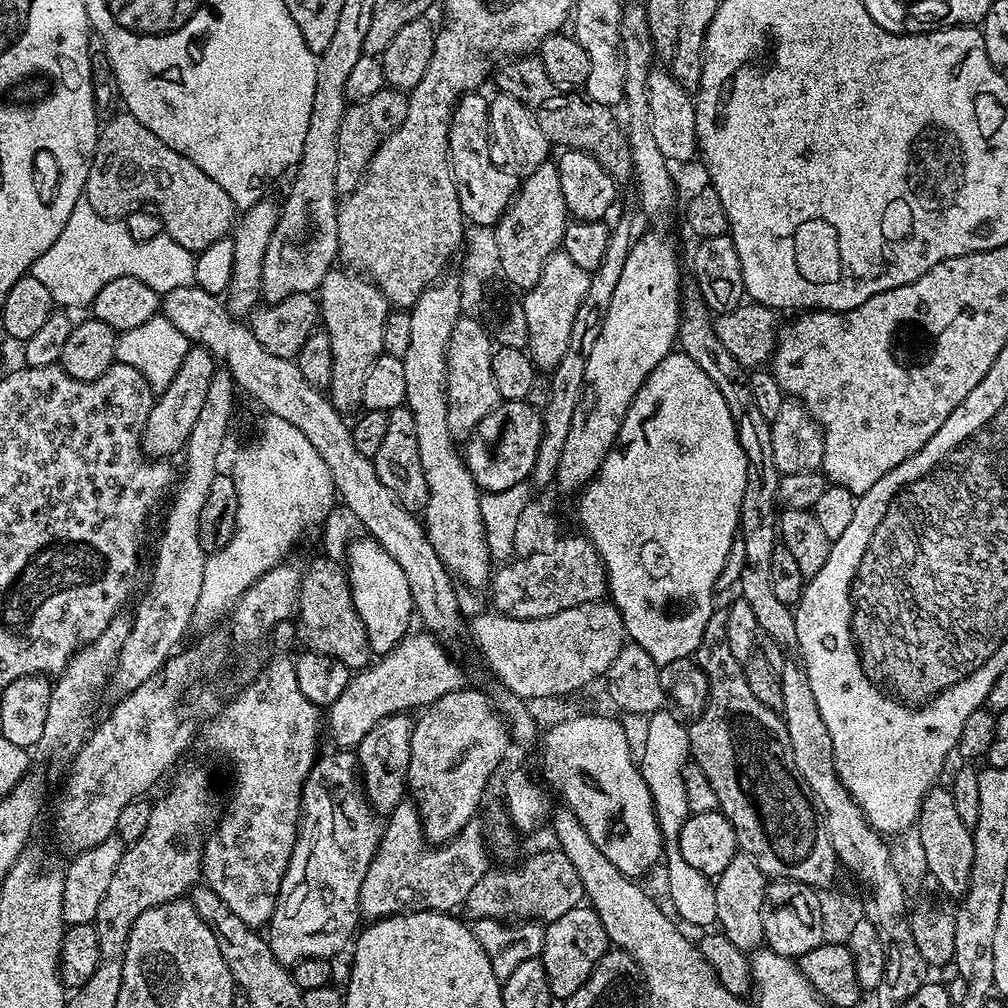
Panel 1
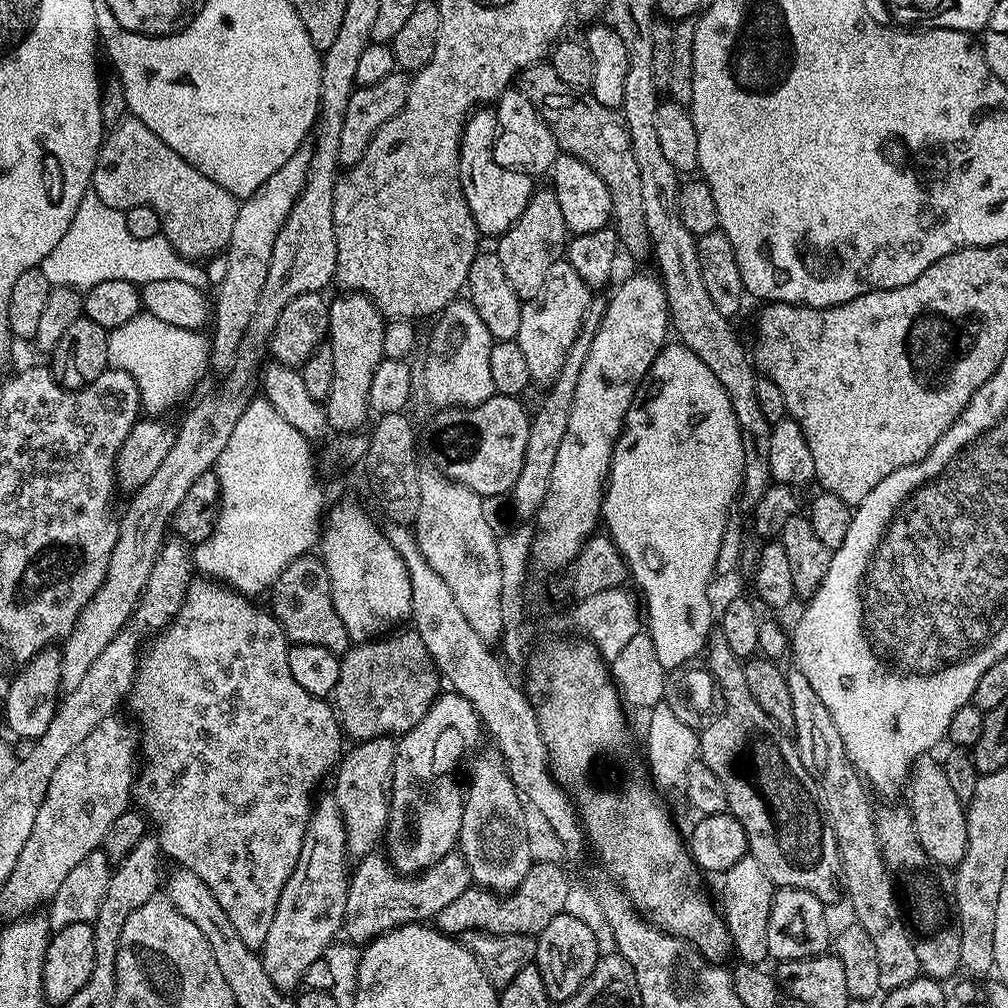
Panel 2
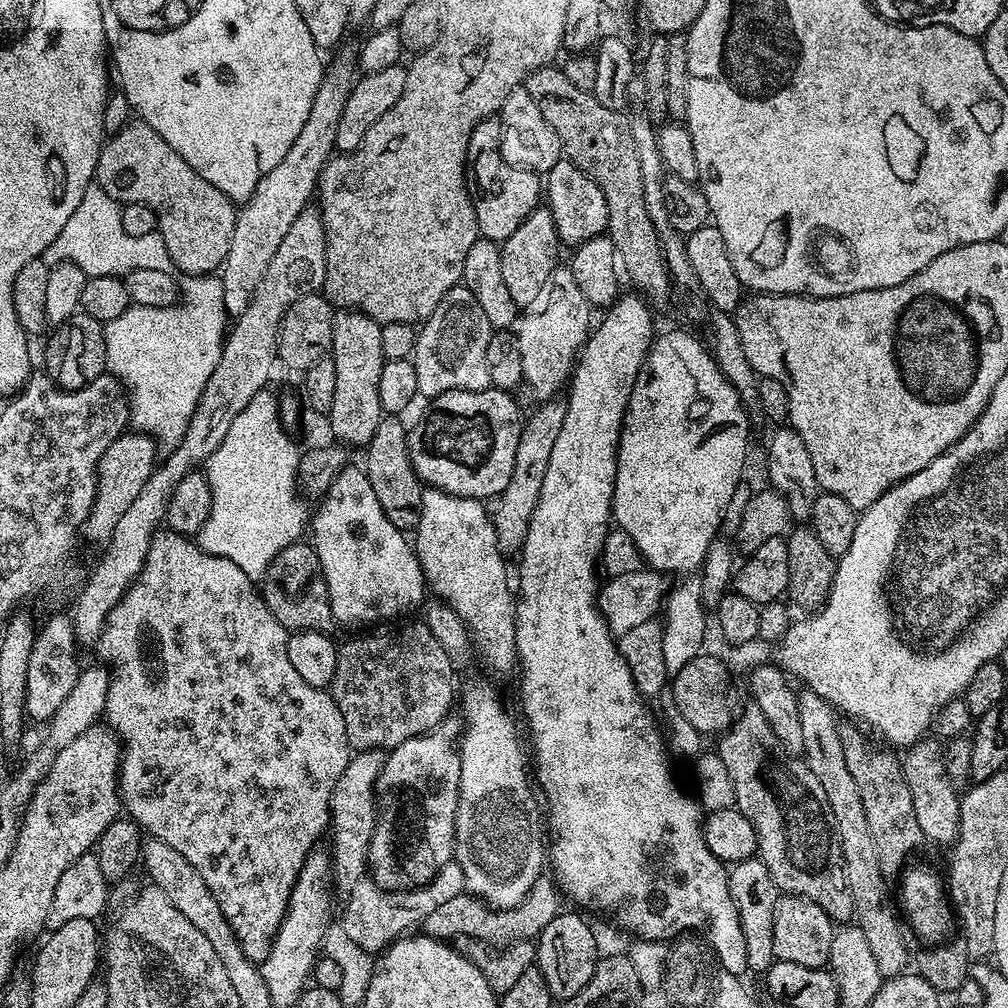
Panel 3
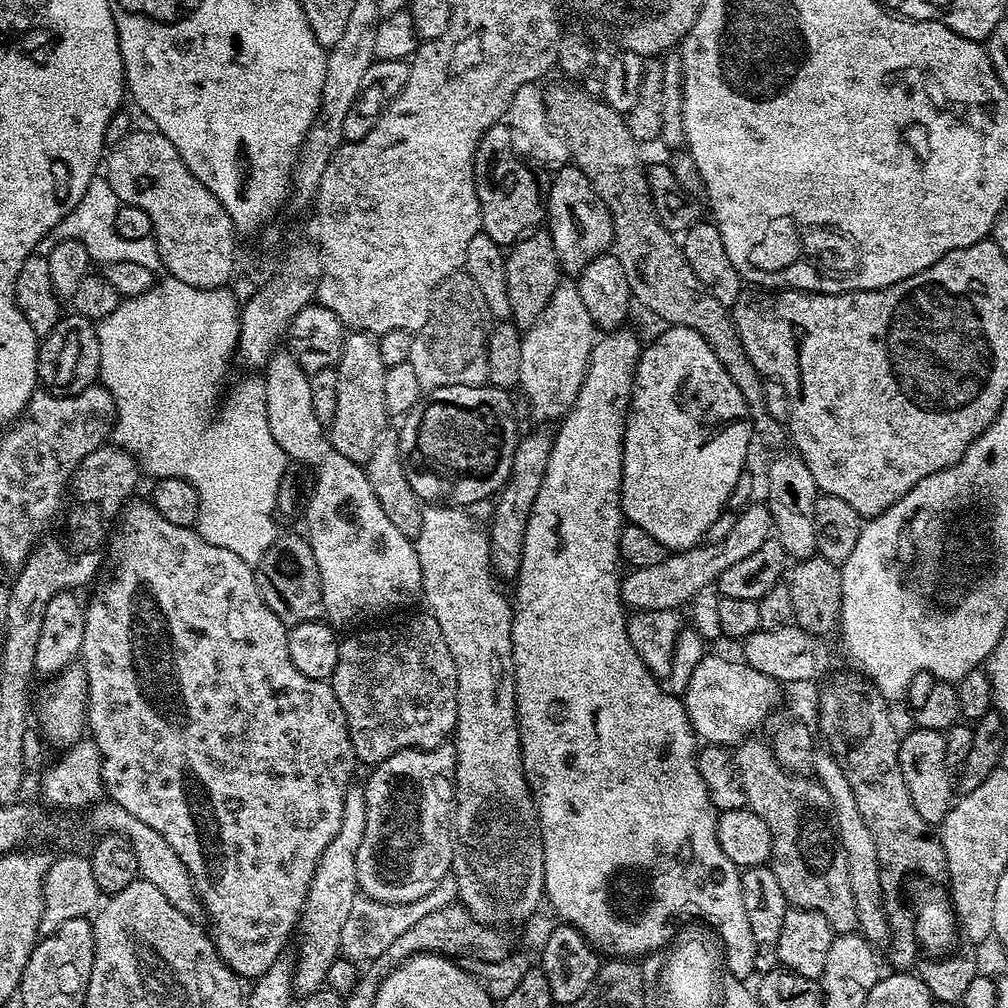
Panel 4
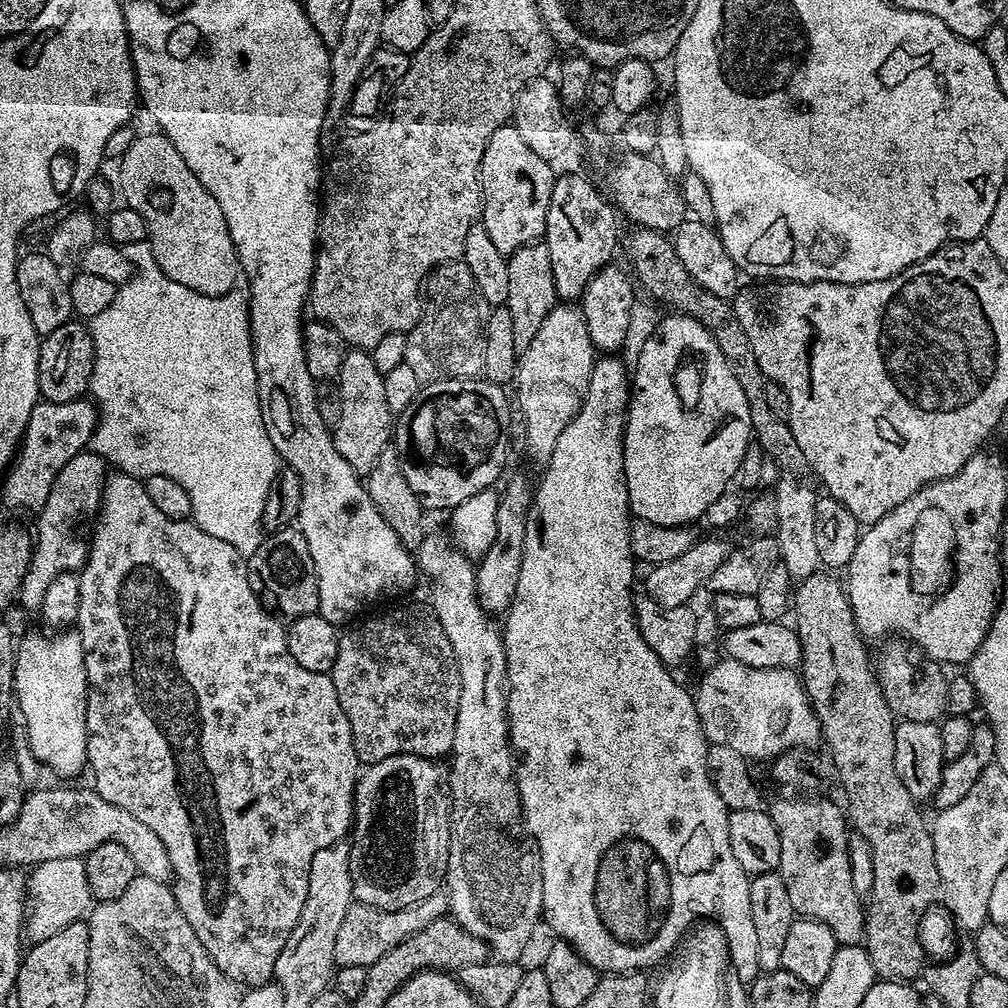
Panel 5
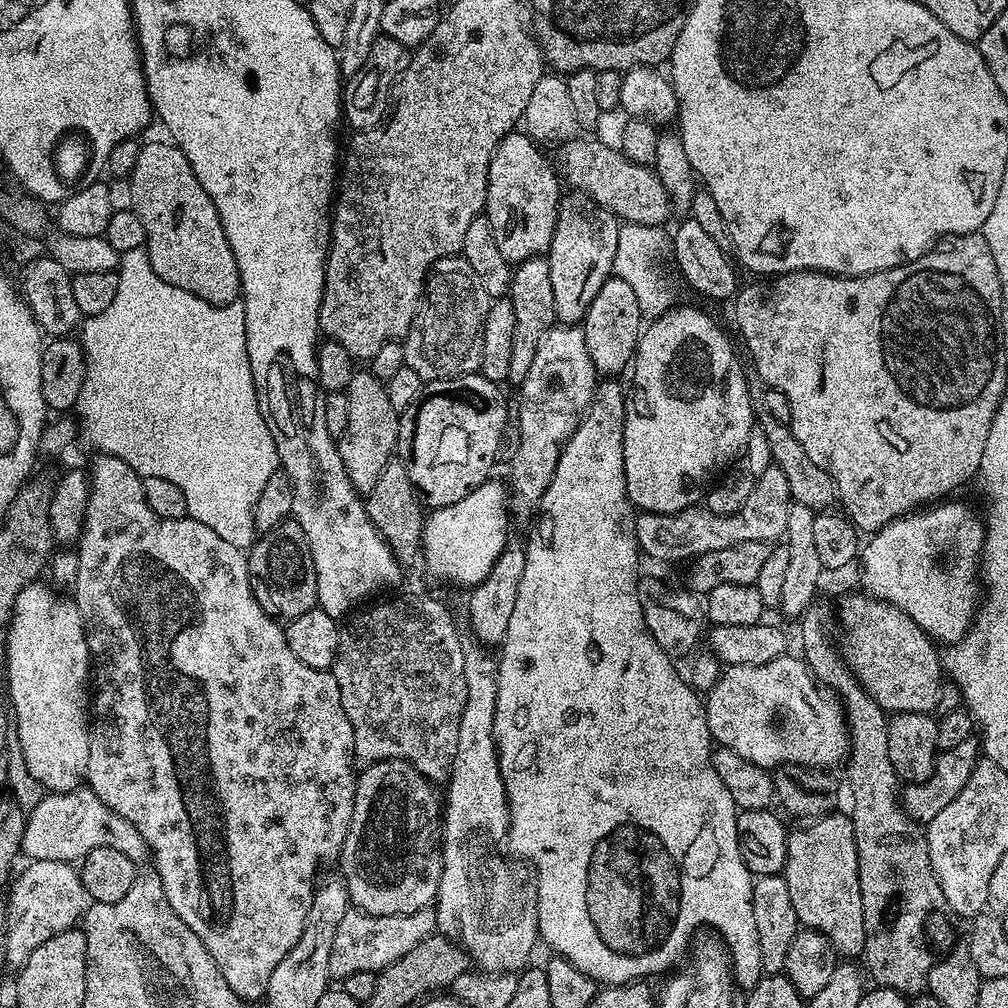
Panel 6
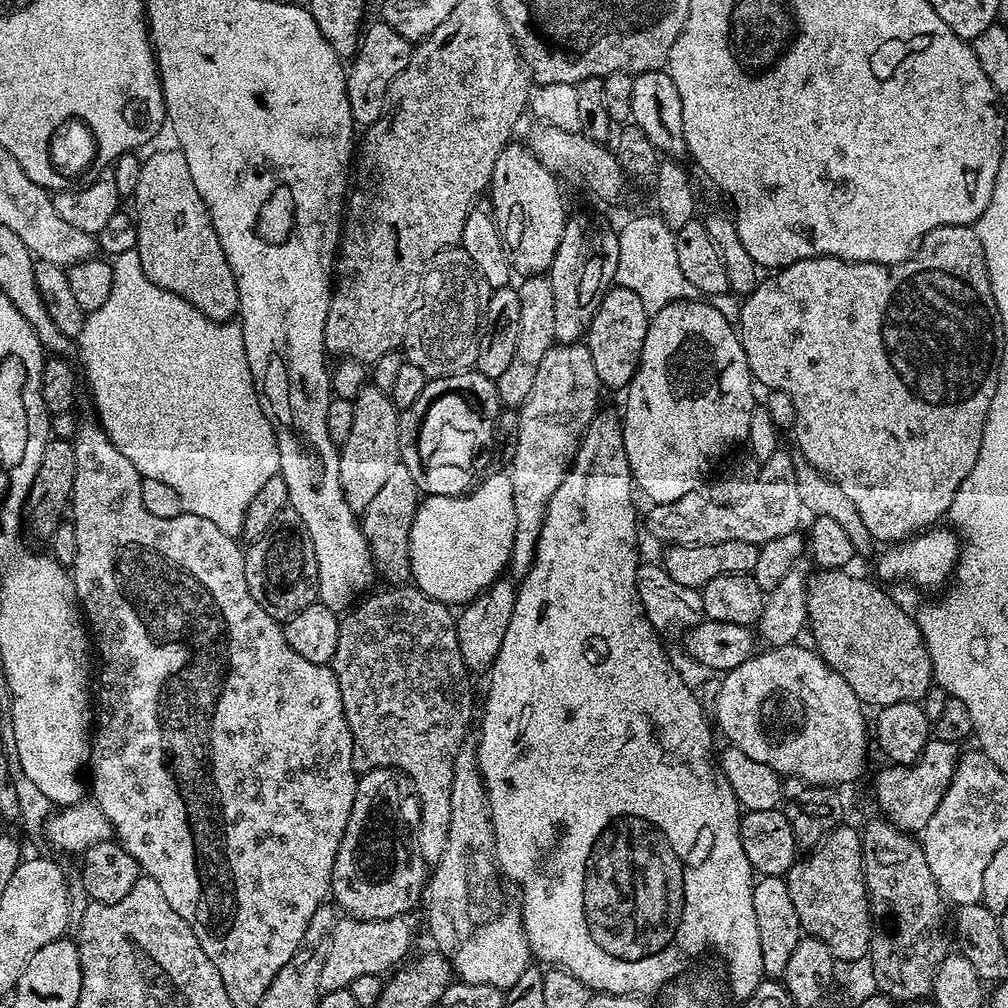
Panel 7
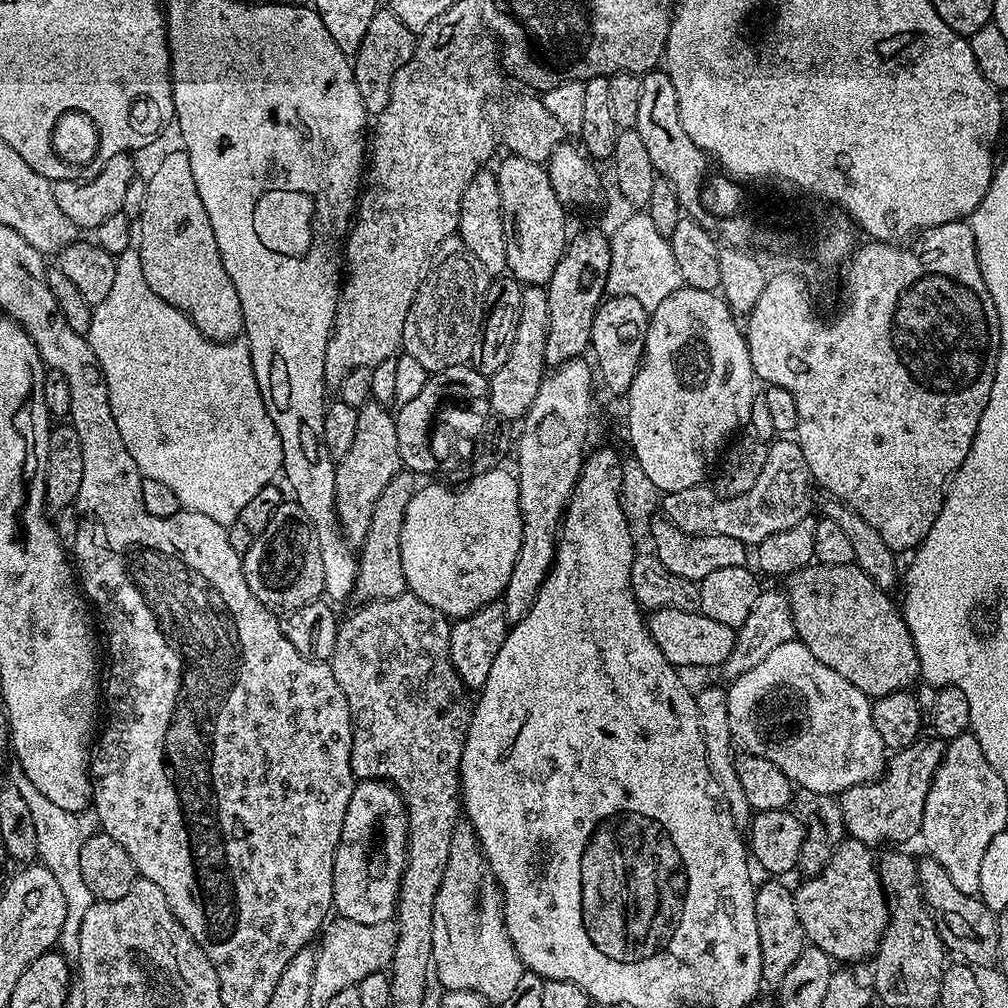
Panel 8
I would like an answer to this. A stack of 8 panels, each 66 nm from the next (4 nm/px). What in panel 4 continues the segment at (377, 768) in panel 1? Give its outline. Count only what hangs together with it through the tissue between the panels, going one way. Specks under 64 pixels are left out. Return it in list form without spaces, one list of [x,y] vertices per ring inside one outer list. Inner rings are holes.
[[[349,786],[344,789],[342,826],[338,826],[338,834],[334,834],[334,838],[330,838],[330,846],[326,846],[326,850],[322,850],[322,854],[318,858],[312,881],[308,887],[308,896],[304,899],[304,911],[300,914],[298,932],[304,937],[300,940],[300,953],[294,956],[295,964],[292,970],[292,986],[297,997],[303,998],[325,987],[330,966],[341,955],[340,935],[342,934],[342,925],[346,923],[346,917],[350,915],[350,906],[356,901],[358,895],[356,863],[358,862],[358,845],[362,842],[362,830],[366,830],[364,789],[360,786]]]

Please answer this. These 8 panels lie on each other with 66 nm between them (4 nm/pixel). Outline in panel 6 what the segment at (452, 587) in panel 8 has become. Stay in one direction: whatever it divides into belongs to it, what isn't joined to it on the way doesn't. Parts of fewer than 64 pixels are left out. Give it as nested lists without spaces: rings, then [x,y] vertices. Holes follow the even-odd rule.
[[[496,478],[466,494],[462,502],[431,509],[424,521],[422,564],[424,560],[429,574],[436,580],[465,586],[482,582],[510,539],[508,516],[510,520],[510,496]]]

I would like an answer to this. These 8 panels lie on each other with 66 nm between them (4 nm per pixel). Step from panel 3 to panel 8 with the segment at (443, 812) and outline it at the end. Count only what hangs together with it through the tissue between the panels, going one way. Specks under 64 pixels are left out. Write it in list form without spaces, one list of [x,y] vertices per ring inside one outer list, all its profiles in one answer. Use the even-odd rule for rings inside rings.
[[[362,780],[350,794],[342,834],[334,854],[334,894],[332,906],[341,920],[366,922],[366,926],[389,923],[396,914],[396,899],[400,897],[400,883],[404,865],[408,862],[408,811],[398,789],[384,780]]]

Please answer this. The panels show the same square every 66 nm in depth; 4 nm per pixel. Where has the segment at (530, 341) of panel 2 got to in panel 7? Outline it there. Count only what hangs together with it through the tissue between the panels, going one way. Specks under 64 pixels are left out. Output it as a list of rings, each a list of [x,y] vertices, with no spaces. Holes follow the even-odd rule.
[[[555,343],[542,358],[538,374],[534,378],[534,390],[530,398],[520,405],[517,449],[510,460],[510,475],[514,486],[514,546],[510,572],[523,578],[536,560],[536,547],[547,516],[548,503],[568,473],[572,459],[585,430],[595,418],[600,404],[602,385],[598,370],[594,370],[594,358],[590,358],[587,343]]]

